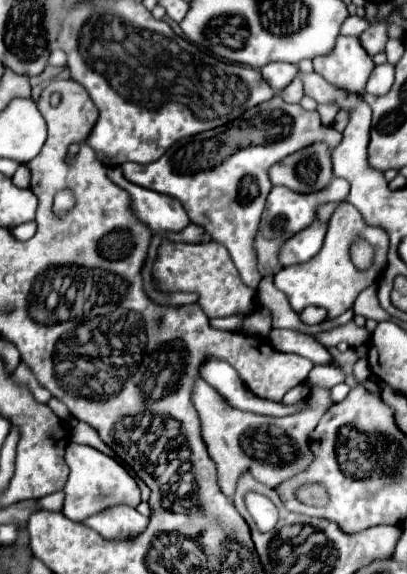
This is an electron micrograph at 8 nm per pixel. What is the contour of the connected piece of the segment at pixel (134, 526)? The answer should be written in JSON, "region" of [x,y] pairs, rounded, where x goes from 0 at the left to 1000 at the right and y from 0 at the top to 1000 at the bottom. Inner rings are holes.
{"region":[[[278,880],[201,911],[263,939],[327,939],[361,918],[366,904],[317,880]]]}

